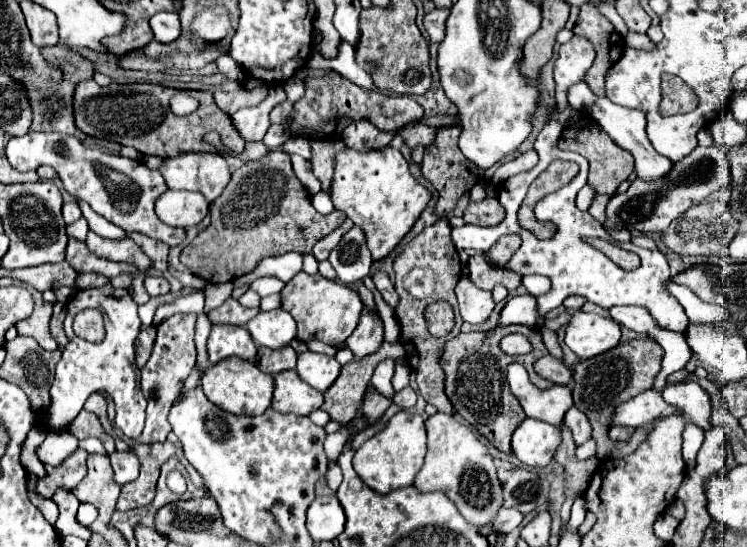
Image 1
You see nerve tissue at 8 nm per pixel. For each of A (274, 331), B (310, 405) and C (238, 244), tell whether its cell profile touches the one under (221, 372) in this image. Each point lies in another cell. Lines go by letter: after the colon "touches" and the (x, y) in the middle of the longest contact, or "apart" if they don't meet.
A: apart
B: touches (273, 390)
C: apart

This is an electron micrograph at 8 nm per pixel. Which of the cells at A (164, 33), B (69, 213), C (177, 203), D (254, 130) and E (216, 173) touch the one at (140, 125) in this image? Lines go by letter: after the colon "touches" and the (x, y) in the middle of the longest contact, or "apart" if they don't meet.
A: apart
B: apart
C: apart
D: touches (236, 129)
E: touches (191, 152)

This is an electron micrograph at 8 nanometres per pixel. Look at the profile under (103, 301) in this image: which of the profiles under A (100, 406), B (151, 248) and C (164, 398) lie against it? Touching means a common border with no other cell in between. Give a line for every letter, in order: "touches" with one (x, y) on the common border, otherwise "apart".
A: touches (89, 396)
B: apart
C: touches (145, 411)

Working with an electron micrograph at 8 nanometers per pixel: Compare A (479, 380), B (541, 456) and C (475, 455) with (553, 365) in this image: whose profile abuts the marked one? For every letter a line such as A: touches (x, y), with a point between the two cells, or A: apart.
A: touches (536, 371)
B: apart
C: apart

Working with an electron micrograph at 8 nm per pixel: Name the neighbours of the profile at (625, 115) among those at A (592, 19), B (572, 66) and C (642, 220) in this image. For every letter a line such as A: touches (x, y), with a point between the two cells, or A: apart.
A: touches (592, 91)
B: touches (568, 92)
C: touches (656, 179)

